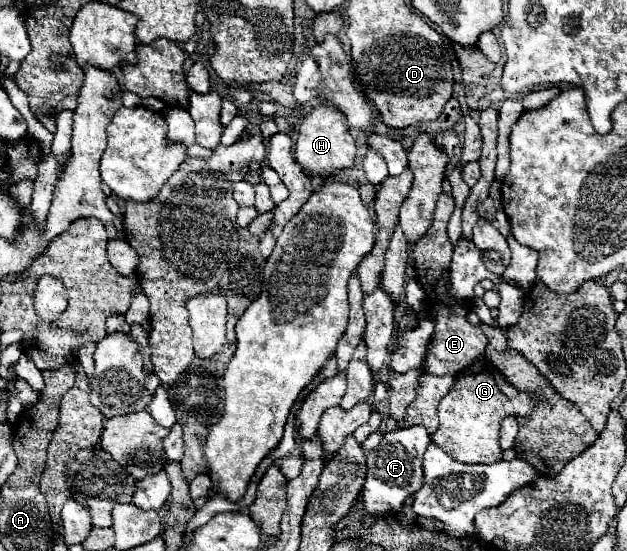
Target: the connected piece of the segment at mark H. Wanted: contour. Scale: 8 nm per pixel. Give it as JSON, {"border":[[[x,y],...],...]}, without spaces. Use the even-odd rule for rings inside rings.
{"border":[[[316,106],[300,124],[300,134],[296,140],[296,162],[302,170],[312,176],[330,178],[332,174],[352,168],[356,160],[356,144],[348,132],[342,114],[334,106]]]}

